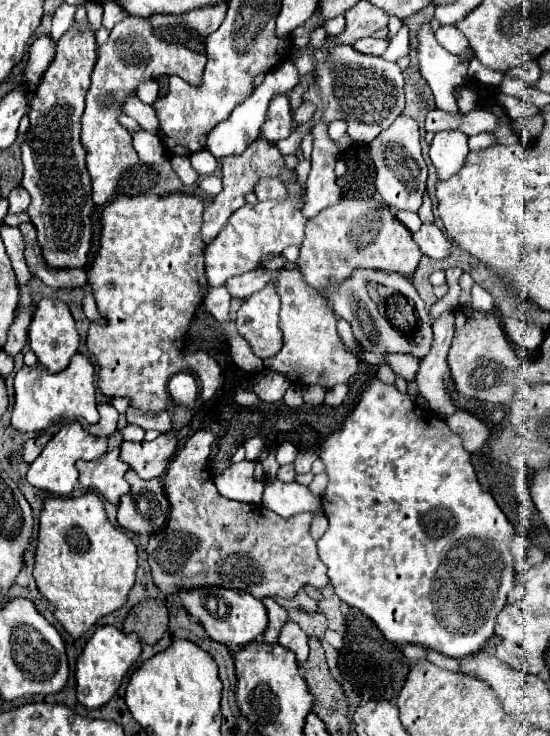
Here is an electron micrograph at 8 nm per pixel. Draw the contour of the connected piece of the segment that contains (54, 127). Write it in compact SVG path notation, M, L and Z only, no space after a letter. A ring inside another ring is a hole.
M72 26L56 44L56 56L44 72L44 80L34 92L32 108L30 108L30 128L26 132L26 140L22 144L22 162L24 162L24 178L22 188L28 190L32 202L28 206L28 216L38 230L38 242L42 248L44 260L52 268L84 268L90 254L92 240L92 222L90 214L94 202L90 198L90 176L86 170L86 150L80 142L80 116L84 112L84 96L90 88L90 74L96 64L96 44L94 34L88 26L86 32L78 32Z

